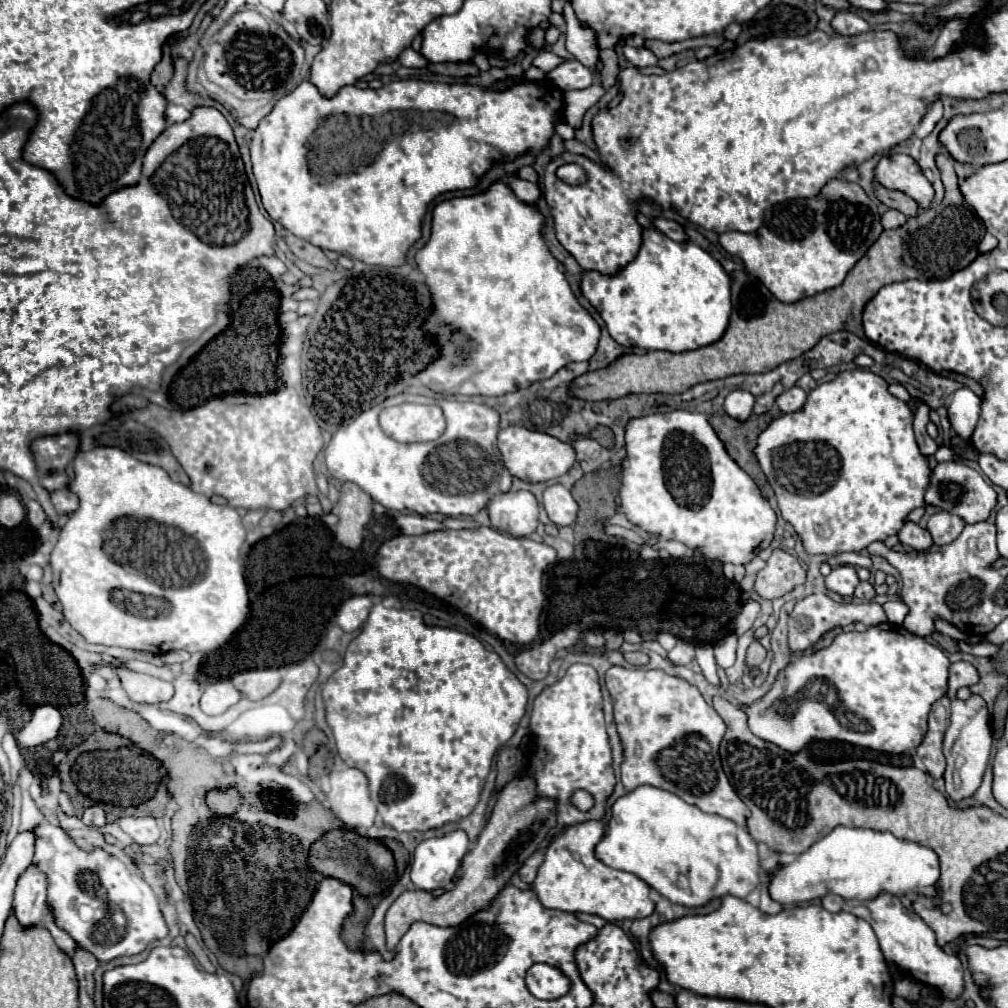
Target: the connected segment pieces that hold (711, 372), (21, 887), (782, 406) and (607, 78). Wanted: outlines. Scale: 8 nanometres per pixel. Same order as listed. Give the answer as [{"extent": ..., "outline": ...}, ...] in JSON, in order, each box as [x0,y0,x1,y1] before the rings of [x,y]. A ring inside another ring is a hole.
[{"extent":[571,154,985,400],"outline":[[[939,154],[937,160],[937,168],[941,172],[941,180],[945,186],[945,198],[941,204],[929,208],[929,212],[919,212],[917,216],[909,218],[903,226],[895,228],[895,230],[883,230],[881,236],[877,238],[877,242],[867,250],[867,254],[853,266],[853,270],[847,274],[845,282],[839,284],[837,288],[825,290],[813,298],[801,300],[797,304],[783,304],[779,302],[765,286],[761,280],[757,280],[755,276],[749,276],[747,272],[731,272],[731,296],[737,298],[737,306],[731,314],[731,322],[729,328],[725,332],[725,336],[709,346],[697,348],[697,350],[689,350],[689,352],[681,352],[681,354],[673,354],[673,352],[647,352],[643,356],[637,354],[627,354],[619,360],[615,360],[609,368],[597,370],[597,372],[589,372],[579,376],[573,386],[571,386],[571,394],[583,398],[583,400],[607,400],[607,398],[619,398],[619,396],[627,396],[627,394],[683,394],[685,390],[689,390],[691,386],[699,384],[699,382],[709,382],[709,380],[717,380],[717,378],[727,378],[733,374],[761,374],[761,372],[769,372],[773,368],[777,368],[783,362],[789,362],[793,358],[799,358],[803,352],[811,350],[823,336],[837,332],[837,330],[845,330],[845,318],[851,312],[855,318],[861,318],[861,312],[865,308],[865,304],[879,292],[879,288],[883,288],[885,284],[893,284],[893,282],[901,282],[901,280],[911,280],[911,278],[919,278],[919,280],[943,280],[949,278],[953,272],[969,266],[977,256],[979,256],[979,242],[981,242],[981,232],[985,236],[985,226],[981,222],[981,218],[975,214],[975,210],[969,210],[969,206],[965,204],[959,186],[957,186],[957,174],[953,170],[953,158],[949,154]]]},{"extent":[13,866,47,928],"outline":[[[29,866],[17,884],[13,900],[13,916],[23,928],[41,924],[45,916],[45,898],[47,884],[43,884],[43,876],[39,876],[39,872]]]},{"extent":[777,386,807,414],"outline":[[[793,386],[789,390],[785,390],[779,398],[777,398],[777,406],[781,412],[789,414],[789,412],[797,412],[805,406],[805,400],[807,400],[807,394],[799,388],[799,386]]]},{"extent":[599,50,619,90],"outline":[[[601,50],[599,56],[603,60],[603,72],[601,72],[599,84],[605,90],[609,90],[617,82],[617,76],[619,76],[619,56],[615,50]]]}]

